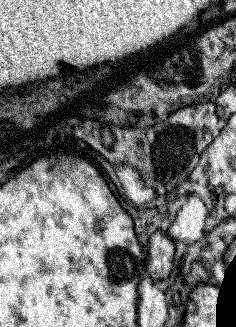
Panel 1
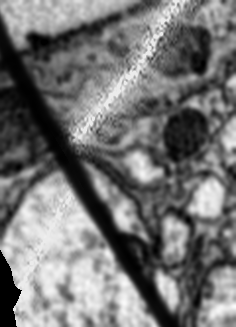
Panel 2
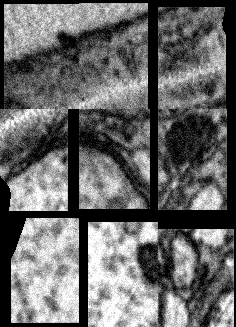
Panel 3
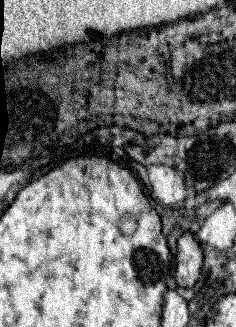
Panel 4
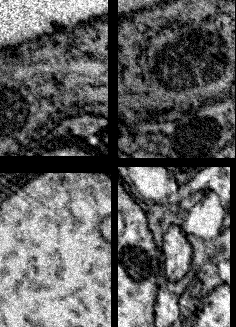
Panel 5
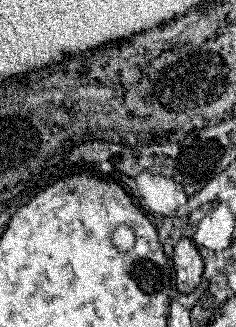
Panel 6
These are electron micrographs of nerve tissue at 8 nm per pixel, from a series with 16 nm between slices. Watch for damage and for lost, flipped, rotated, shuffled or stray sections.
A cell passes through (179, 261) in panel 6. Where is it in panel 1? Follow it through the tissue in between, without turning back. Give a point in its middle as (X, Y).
(162, 252)

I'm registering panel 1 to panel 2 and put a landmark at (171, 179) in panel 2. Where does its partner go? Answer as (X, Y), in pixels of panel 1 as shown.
(159, 200)

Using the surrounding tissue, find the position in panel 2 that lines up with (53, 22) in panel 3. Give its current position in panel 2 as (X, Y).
(21, 24)

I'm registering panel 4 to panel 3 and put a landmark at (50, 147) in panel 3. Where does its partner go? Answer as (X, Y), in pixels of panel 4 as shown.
(71, 156)

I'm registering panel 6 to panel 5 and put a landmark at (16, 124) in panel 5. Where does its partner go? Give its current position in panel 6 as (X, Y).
(27, 153)

